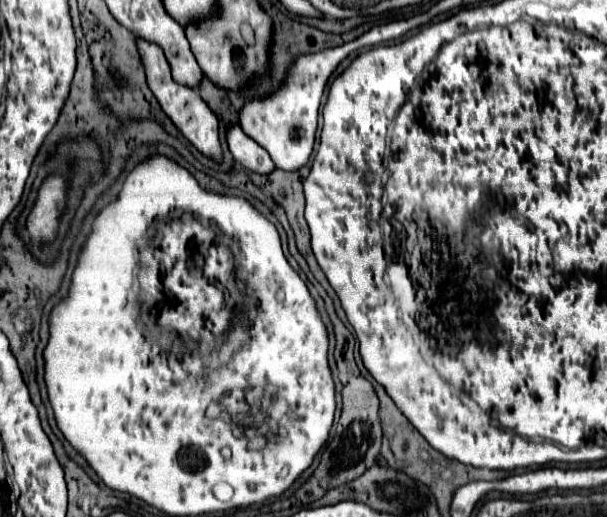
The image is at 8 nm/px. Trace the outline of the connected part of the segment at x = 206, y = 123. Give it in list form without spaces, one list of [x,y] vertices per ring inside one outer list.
[[[138,40],[140,56],[146,68],[148,76],[148,86],[154,92],[156,100],[160,102],[164,114],[174,122],[178,132],[204,156],[212,158],[214,162],[222,162],[222,146],[220,146],[220,136],[218,136],[218,118],[216,114],[206,106],[206,102],[200,98],[200,94],[192,88],[186,88],[182,84],[176,84],[170,74],[170,66],[162,54],[162,50],[156,44],[148,44],[144,40]]]

